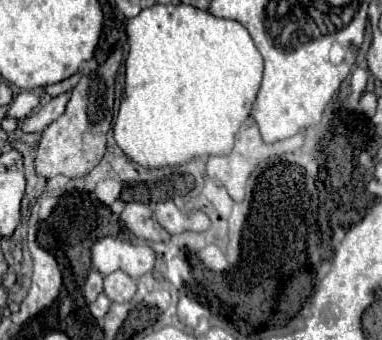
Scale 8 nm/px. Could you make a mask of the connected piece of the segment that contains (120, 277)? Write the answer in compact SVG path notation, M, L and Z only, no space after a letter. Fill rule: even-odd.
M121 270L103 278L103 292L111 302L129 302L135 296L135 290L137 282Z

